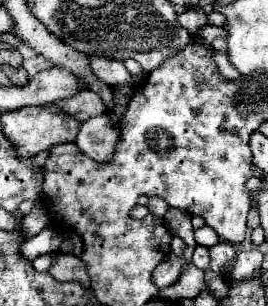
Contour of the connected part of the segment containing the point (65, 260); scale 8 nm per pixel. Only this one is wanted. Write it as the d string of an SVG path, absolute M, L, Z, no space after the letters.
M58 254L54 266L50 268L50 274L56 280L74 280L74 282L80 282L84 288L90 288L88 266L84 264L82 258L76 258L70 254Z

